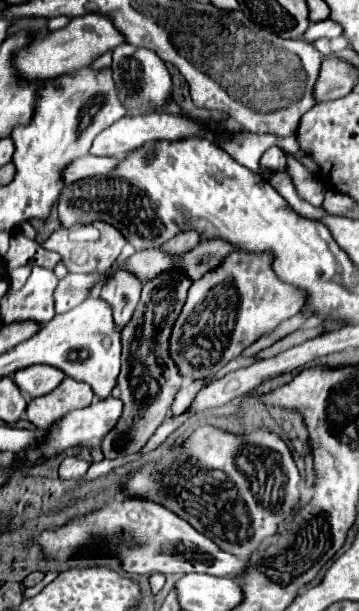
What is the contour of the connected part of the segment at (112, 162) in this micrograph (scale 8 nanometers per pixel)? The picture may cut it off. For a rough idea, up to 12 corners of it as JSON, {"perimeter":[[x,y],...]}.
{"perimeter":[[89,154],[67,168],[65,180],[111,174],[119,158]]}

